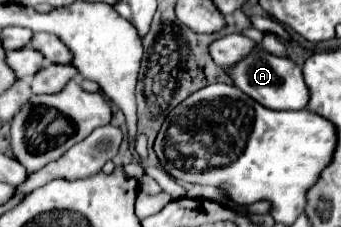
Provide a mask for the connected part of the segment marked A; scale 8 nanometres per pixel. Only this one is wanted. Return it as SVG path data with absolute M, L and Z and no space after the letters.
M257 47L249 57L239 61L235 67L227 69L233 83L253 97L257 103L265 105L267 109L305 109L309 101L309 89L303 81L303 71L291 59L275 57L261 47Z

